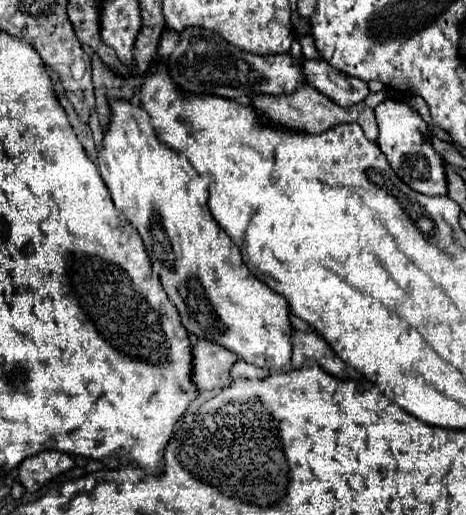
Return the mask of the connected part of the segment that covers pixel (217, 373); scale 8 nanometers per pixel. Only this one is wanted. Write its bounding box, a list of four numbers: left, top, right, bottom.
[194,339,238,391]

